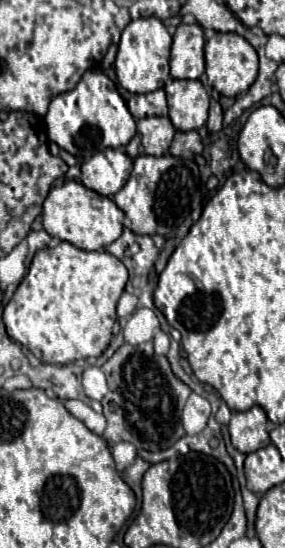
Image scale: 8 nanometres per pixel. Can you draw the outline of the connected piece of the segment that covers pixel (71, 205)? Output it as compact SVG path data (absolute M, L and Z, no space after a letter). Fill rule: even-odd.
M67 181L61 187L53 187L43 203L43 229L61 241L67 241L83 251L97 251L113 243L123 231L123 211L117 205L77 181Z

